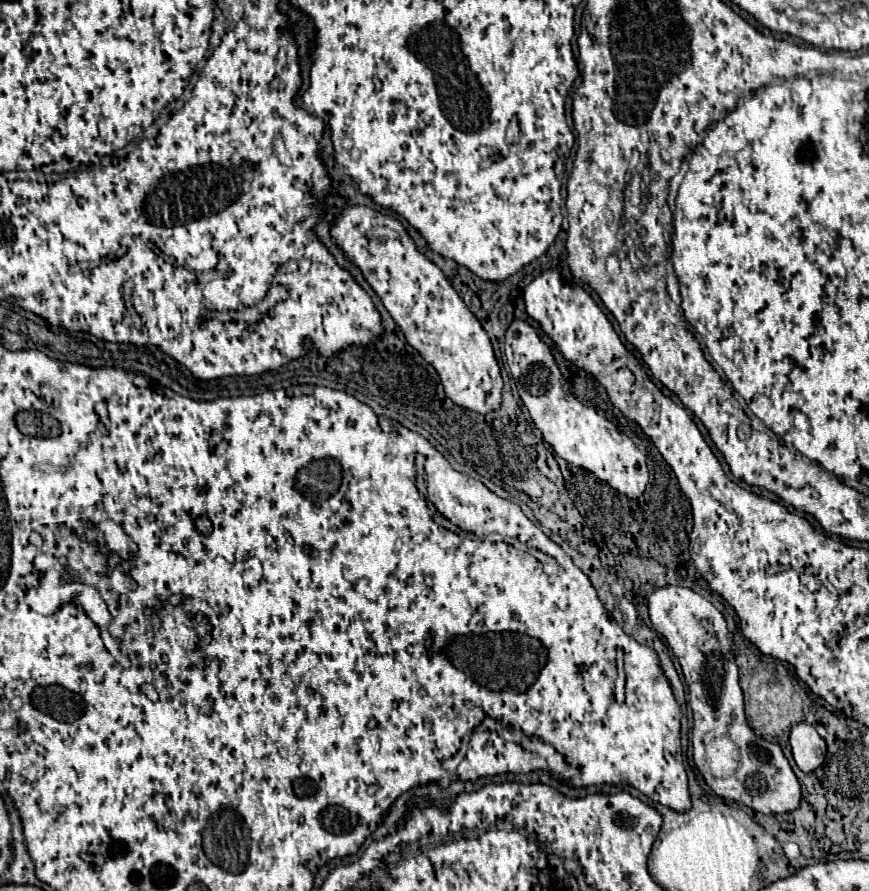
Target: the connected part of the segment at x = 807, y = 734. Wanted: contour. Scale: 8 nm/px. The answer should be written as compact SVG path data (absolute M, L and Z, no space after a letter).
M804 721L800 725L794 725L790 733L790 745L792 745L794 761L800 767L800 771L810 773L824 763L826 741L818 735L814 725Z

